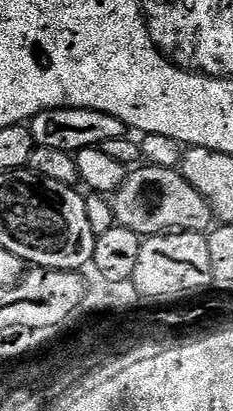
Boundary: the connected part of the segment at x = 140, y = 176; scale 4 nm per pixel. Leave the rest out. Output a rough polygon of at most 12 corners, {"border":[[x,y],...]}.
{"border":[[177,169],[126,176],[114,222],[142,239],[205,233],[215,221]]}

